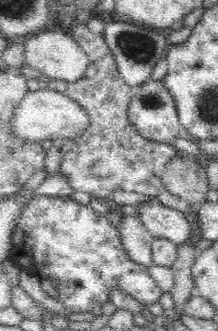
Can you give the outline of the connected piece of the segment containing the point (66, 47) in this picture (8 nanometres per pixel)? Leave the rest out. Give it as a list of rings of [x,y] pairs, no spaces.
[[[57,25],[31,34],[22,40],[22,44],[24,63],[44,74],[47,79],[75,81],[83,77],[87,69],[87,54],[73,36]]]

